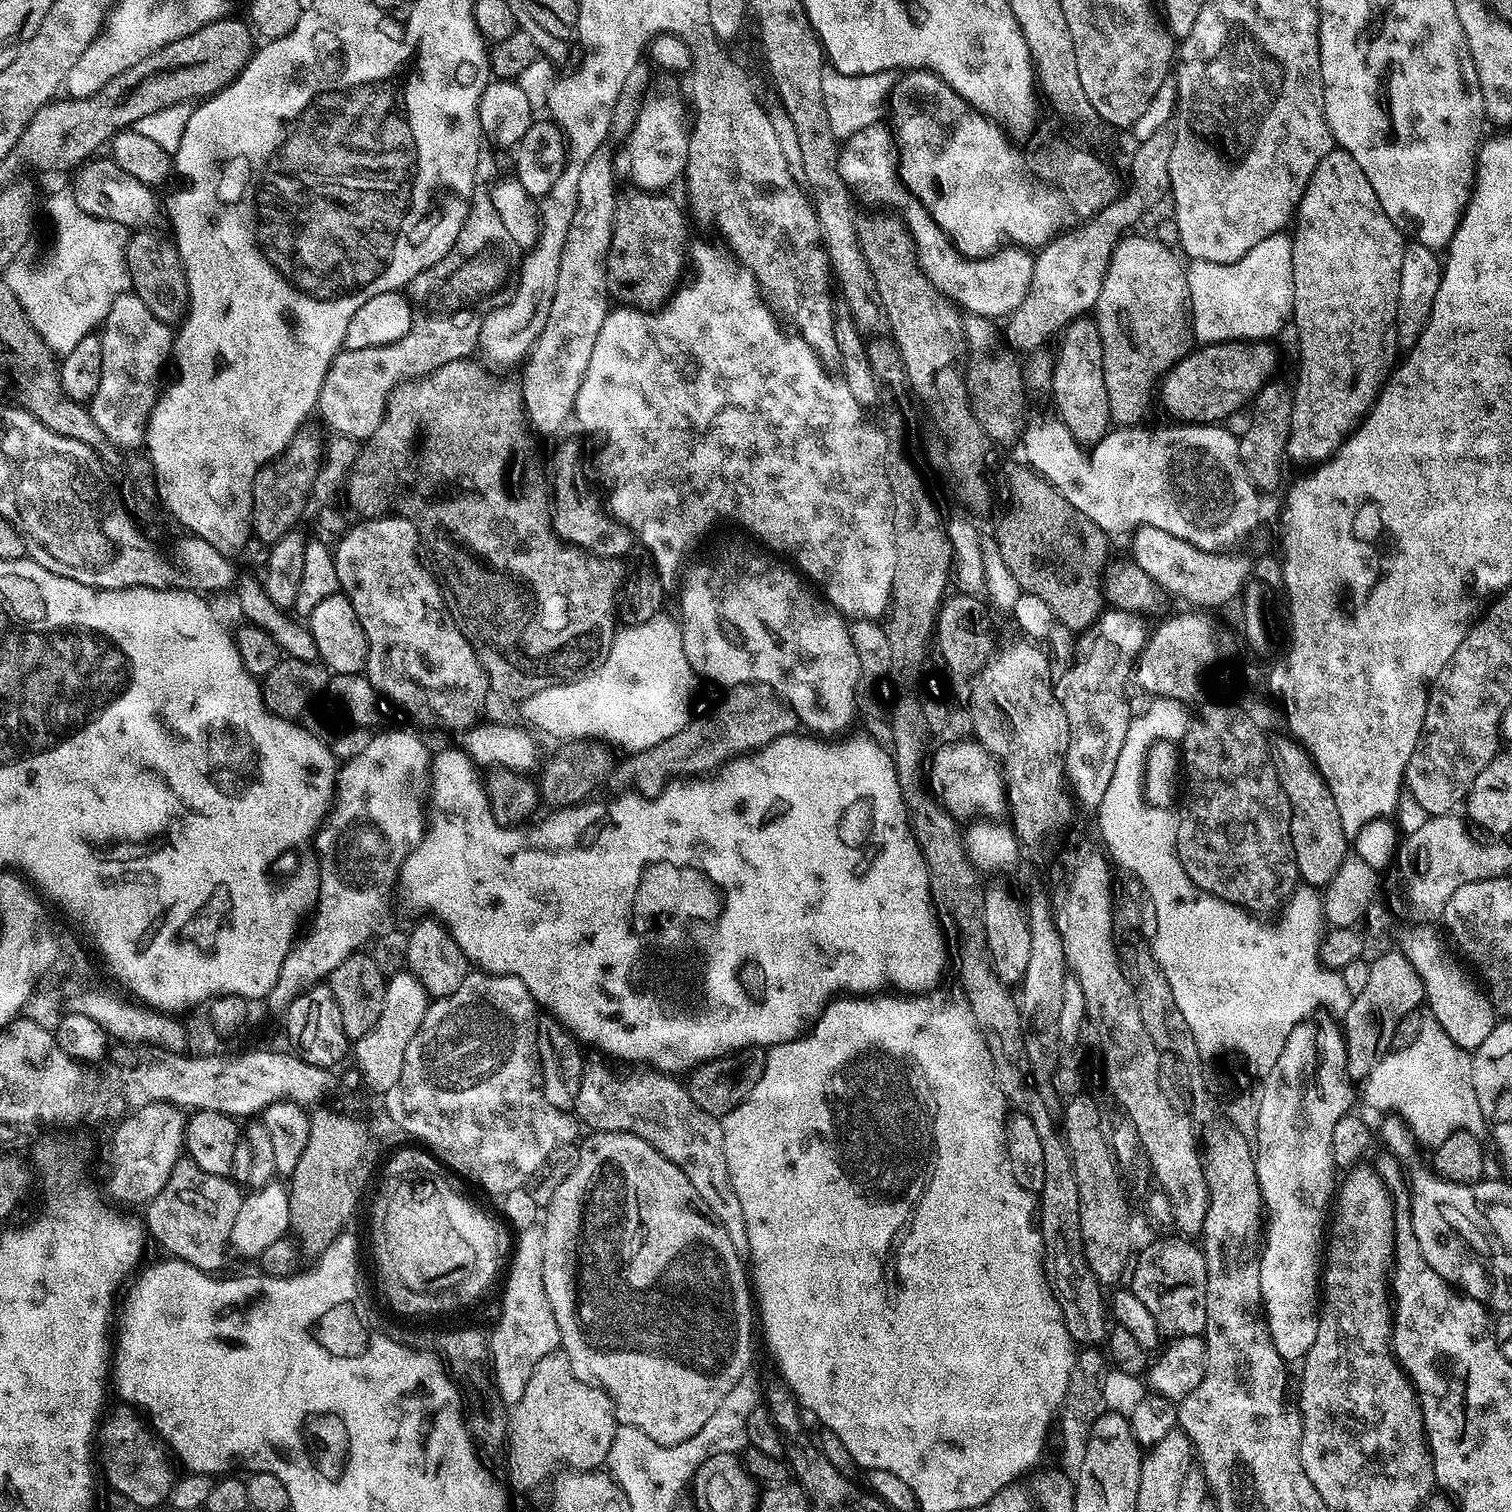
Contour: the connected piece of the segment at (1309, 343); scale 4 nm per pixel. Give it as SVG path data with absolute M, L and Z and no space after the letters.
M1333 146L1318 162L1296 208L1290 235L1294 262L1291 323L1296 324L1296 340L1300 343L1300 373L1296 388L1291 389L1292 421L1286 456L1289 461L1316 466L1330 459L1356 431L1398 363L1398 278L1406 237L1386 218L1382 202L1378 202L1378 194L1374 194L1374 186L1370 186L1358 162L1339 146Z

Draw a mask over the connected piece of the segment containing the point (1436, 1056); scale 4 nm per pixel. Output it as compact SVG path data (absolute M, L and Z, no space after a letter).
M1428 1036L1420 1048L1411 1048L1408 1043L1381 1058L1376 1068L1363 1079L1364 1100L1379 1114L1391 1114L1400 1117L1408 1125L1413 1141L1417 1145L1425 1144L1428 1150L1434 1150L1450 1138L1455 1132L1469 1132L1483 1137L1486 1132L1482 1106L1478 1106L1478 1094L1474 1094L1472 1081L1472 1056L1469 1049L1458 1046L1452 1040L1444 1040L1444 1036Z

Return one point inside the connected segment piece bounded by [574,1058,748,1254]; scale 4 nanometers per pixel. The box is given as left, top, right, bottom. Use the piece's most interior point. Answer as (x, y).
(615, 1097)

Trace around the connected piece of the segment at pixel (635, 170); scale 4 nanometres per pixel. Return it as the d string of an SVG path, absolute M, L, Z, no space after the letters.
M660 88L655 92L655 90L649 91L647 95L645 95L644 99L640 102L640 109L638 110L638 114L636 115L636 121L634 122L634 126L632 127L632 131L628 133L626 137L626 143L628 143L628 172L632 175L631 183L635 185L635 187L645 191L645 192L658 192L663 193L665 190L668 190L668 187L671 186L675 180L679 181L681 177L684 175L684 167L686 166L686 162L688 161L688 138L690 135L689 129L684 128L684 108L686 112L686 104L680 101L680 92L676 88Z

